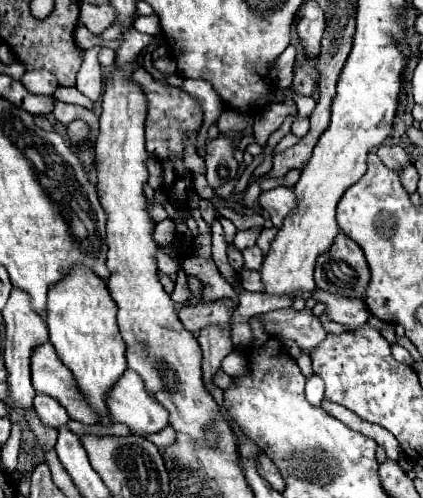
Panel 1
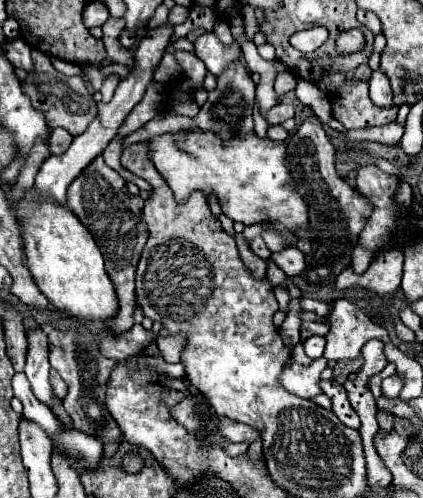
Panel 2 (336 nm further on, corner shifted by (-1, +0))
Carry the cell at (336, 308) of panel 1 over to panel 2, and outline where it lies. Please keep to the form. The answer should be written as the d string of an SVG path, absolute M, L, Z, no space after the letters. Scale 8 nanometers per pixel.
M285 249L285 251L273 253L271 259L273 259L289 277L295 277L295 275L299 275L299 271L303 271L303 267L299 267L299 265L303 265L305 257L303 257L303 253L301 253L299 249Z

